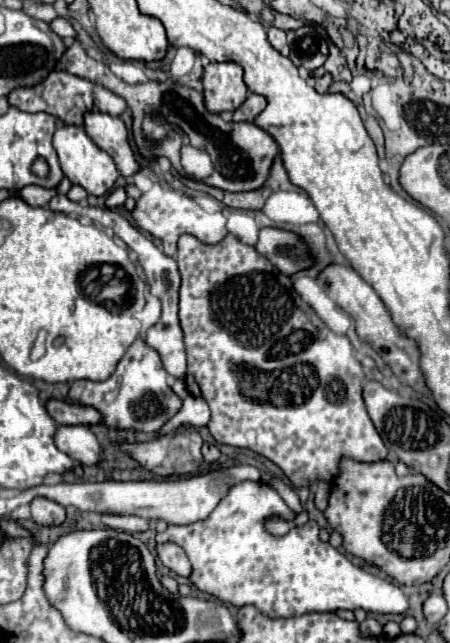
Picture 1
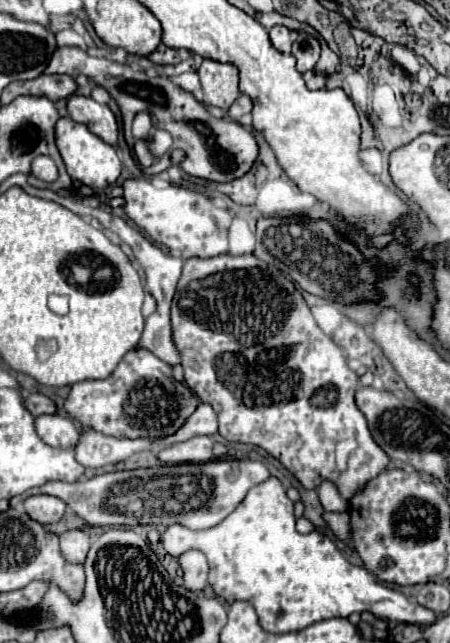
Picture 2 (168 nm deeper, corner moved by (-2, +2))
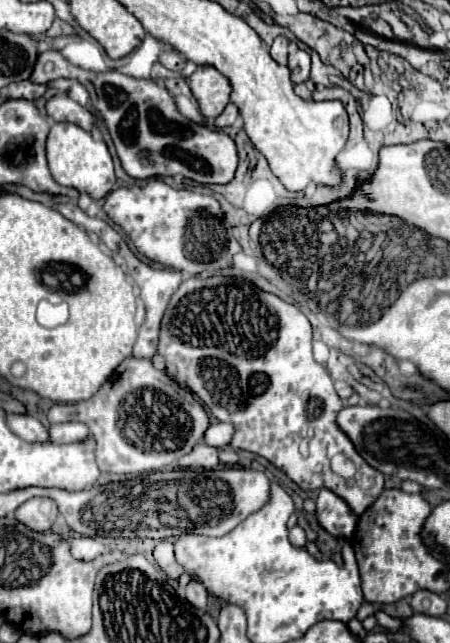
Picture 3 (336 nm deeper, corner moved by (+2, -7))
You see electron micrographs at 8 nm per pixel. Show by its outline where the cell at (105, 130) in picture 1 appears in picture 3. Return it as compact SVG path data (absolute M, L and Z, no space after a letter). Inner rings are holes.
M57 95L47 101L47 115L55 121L67 121L75 123L85 131L91 131L95 127L95 117L91 111L81 107L77 101L73 101L69 95Z

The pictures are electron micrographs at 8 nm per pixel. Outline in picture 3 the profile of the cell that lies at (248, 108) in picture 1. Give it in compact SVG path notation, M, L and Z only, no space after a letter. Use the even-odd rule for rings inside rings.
M229 103L227 107L225 107L225 111L215 119L215 125L219 127L219 129L223 129L223 127L229 127L229 125L233 125L233 121L239 117L239 109L233 105L233 103Z

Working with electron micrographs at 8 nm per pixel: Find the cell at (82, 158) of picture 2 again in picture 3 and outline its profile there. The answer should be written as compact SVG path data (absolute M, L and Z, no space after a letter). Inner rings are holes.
M55 123L47 137L47 161L53 179L59 185L73 187L79 193L87 193L93 199L103 199L115 185L113 159L105 141L93 139L93 135L73 123Z

